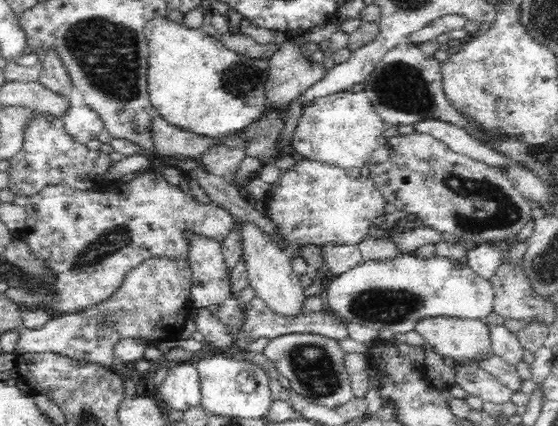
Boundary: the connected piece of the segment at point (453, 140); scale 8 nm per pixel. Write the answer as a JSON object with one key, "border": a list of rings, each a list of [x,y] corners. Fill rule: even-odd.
{"border":[[[421,120],[414,125],[417,133],[429,134],[445,143],[454,152],[463,154],[472,160],[483,162],[488,166],[510,167],[511,163],[505,156],[494,152],[482,142],[477,141],[465,130],[441,120]]]}

